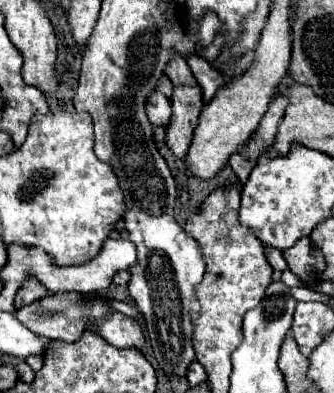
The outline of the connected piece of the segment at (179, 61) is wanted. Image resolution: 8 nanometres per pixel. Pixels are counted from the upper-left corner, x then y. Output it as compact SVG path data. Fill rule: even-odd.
M175 54L169 62L167 62L167 68L165 68L165 74L171 78L173 84L193 84L195 82L195 76L191 74L187 62L183 60L183 56Z

